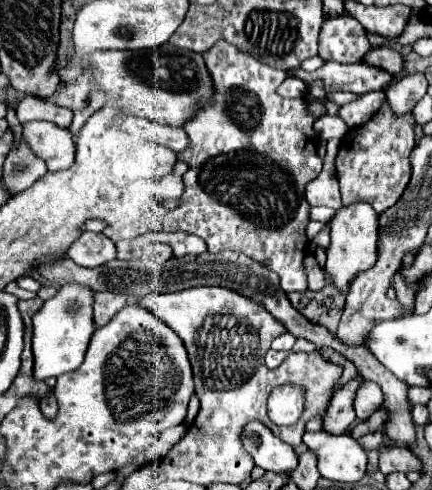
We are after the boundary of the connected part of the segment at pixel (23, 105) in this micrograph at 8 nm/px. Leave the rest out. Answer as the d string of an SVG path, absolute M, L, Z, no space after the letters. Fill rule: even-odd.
M24 96L24 100L16 108L16 116L21 123L30 120L48 120L56 122L62 128L68 128L72 122L72 110L66 110L64 106L56 106L50 98L38 98L38 96Z

